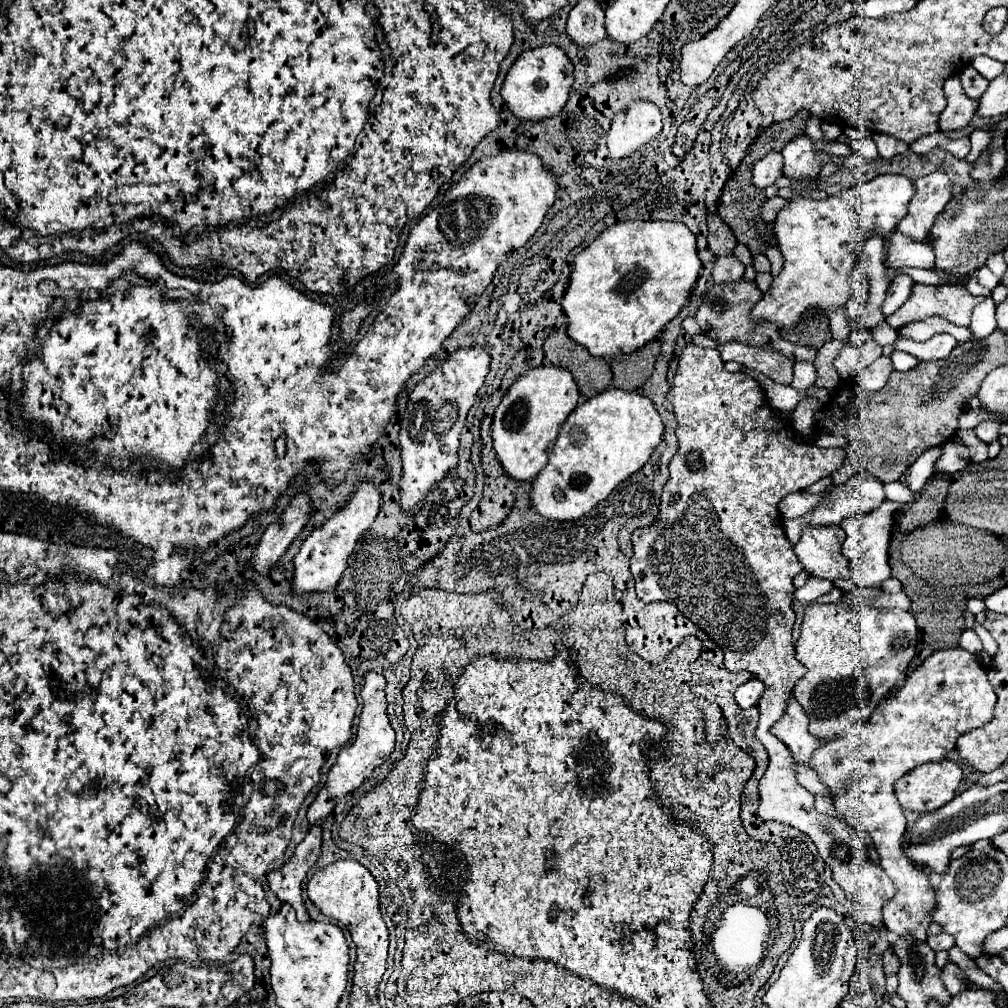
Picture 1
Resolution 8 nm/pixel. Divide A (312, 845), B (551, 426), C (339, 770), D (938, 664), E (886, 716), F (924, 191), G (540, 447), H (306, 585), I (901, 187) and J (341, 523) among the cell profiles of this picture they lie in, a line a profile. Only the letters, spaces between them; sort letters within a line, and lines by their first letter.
A
B G
C
D E
F
H J
I

